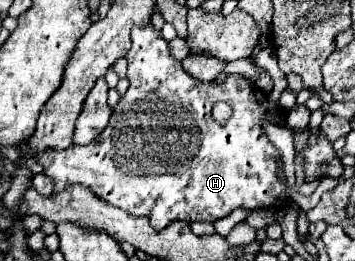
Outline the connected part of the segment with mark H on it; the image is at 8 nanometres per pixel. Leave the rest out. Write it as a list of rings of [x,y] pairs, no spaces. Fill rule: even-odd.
[[[136,26],[136,28],[132,30],[132,48],[128,50],[126,58],[128,58],[128,80],[130,80],[130,86],[128,86],[126,94],[120,98],[120,102],[116,104],[114,116],[110,118],[110,122],[108,122],[108,126],[104,128],[104,132],[100,134],[100,138],[94,140],[94,142],[90,142],[90,144],[86,144],[86,146],[76,146],[76,144],[72,144],[72,146],[66,148],[66,150],[46,148],[46,150],[34,150],[34,152],[32,152],[34,158],[36,158],[36,162],[44,168],[44,174],[48,174],[48,176],[54,180],[54,190],[56,190],[56,192],[62,190],[62,188],[68,186],[68,184],[84,184],[84,186],[92,188],[92,192],[98,194],[102,200],[106,200],[106,202],[110,202],[110,204],[122,208],[124,212],[128,212],[128,214],[132,214],[132,216],[150,216],[150,226],[152,226],[154,230],[166,228],[172,220],[184,220],[184,222],[204,222],[204,220],[206,220],[206,222],[216,222],[218,218],[228,216],[234,208],[266,208],[266,206],[280,206],[280,204],[284,204],[284,202],[288,200],[286,186],[278,180],[278,174],[276,174],[276,160],[278,160],[280,152],[270,144],[270,140],[266,138],[266,134],[264,134],[264,130],[262,130],[262,120],[268,120],[268,122],[272,122],[272,124],[284,124],[284,116],[282,116],[280,106],[268,104],[266,94],[264,94],[258,86],[252,86],[252,84],[250,84],[246,78],[242,78],[240,74],[230,74],[222,84],[218,84],[218,82],[214,82],[214,80],[204,84],[204,82],[192,78],[192,76],[182,68],[182,62],[176,60],[176,58],[170,54],[170,46],[168,46],[168,42],[162,38],[160,30],[154,30],[152,26],[146,26],[146,28],[138,28],[138,26]],[[218,100],[226,100],[226,102],[228,102],[228,100],[234,100],[234,104],[230,104],[232,110],[234,110],[234,114],[232,114],[232,118],[230,118],[226,124],[222,124],[222,126],[216,124],[216,122],[212,120],[212,116],[210,116],[212,106],[214,106],[214,102],[218,102]]]

